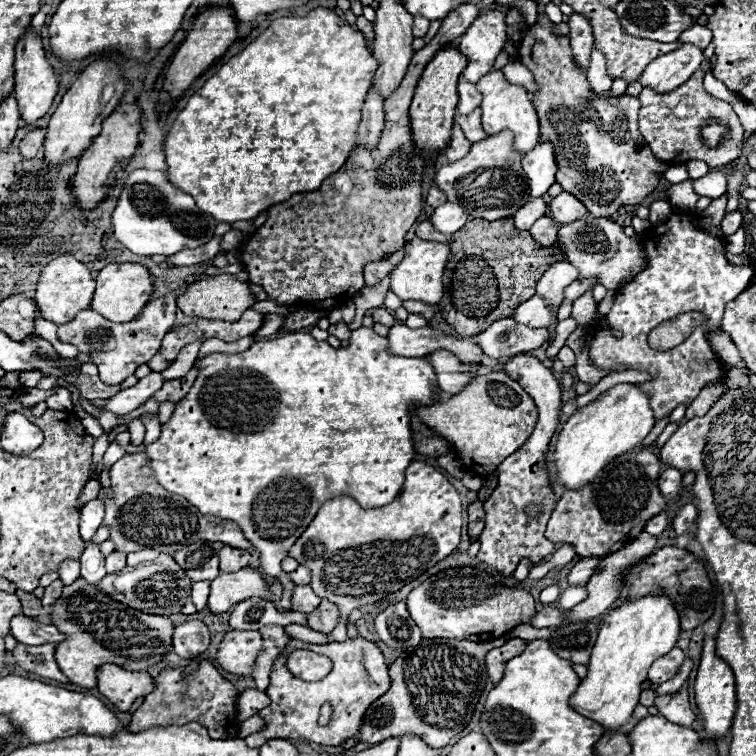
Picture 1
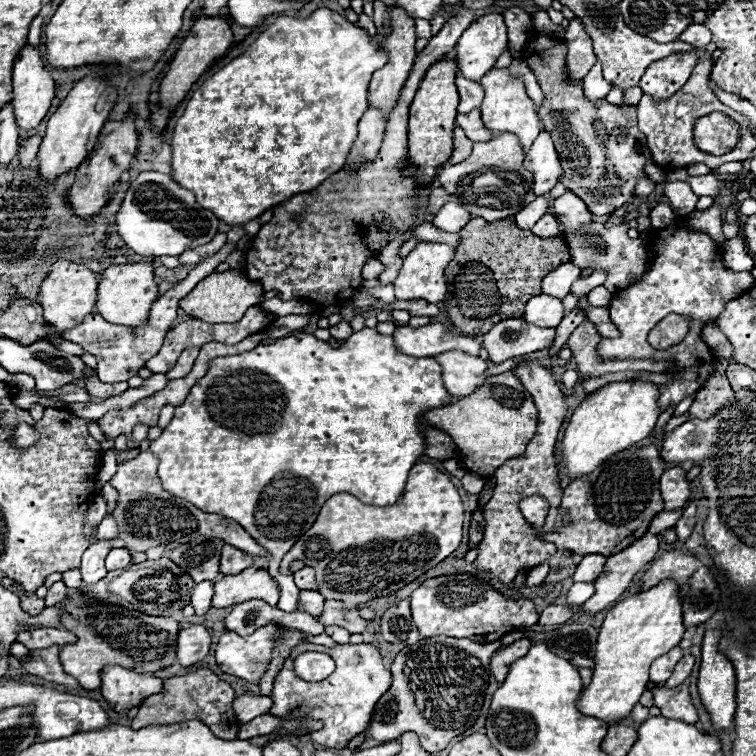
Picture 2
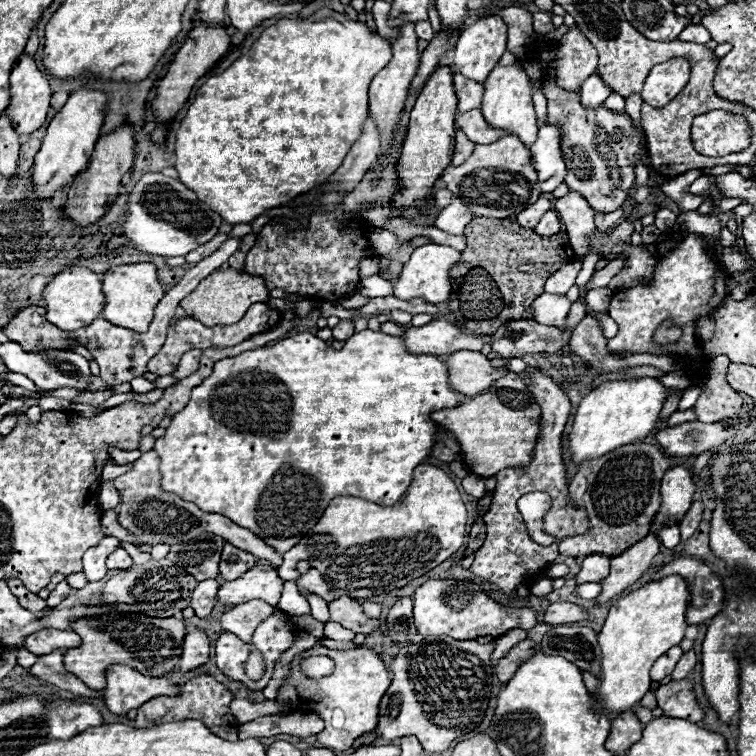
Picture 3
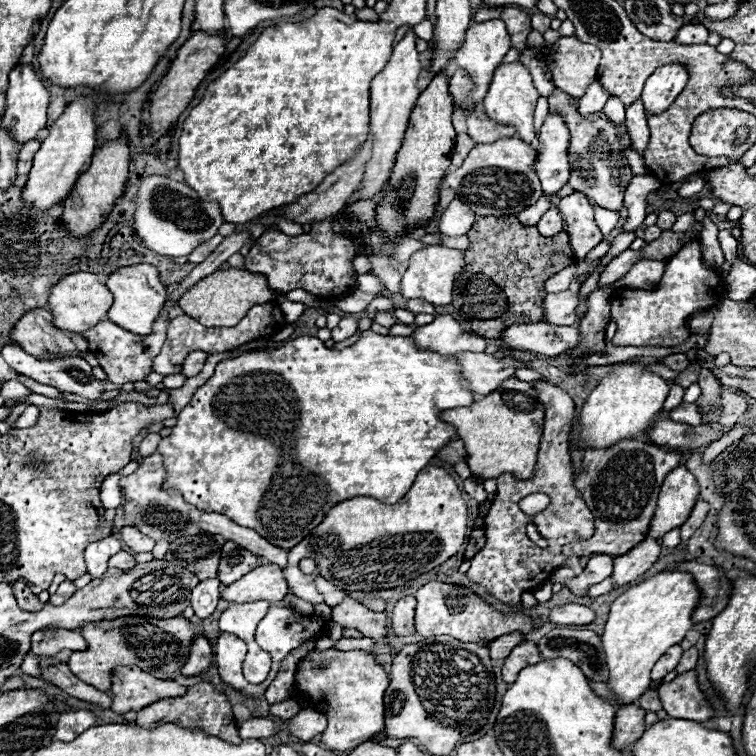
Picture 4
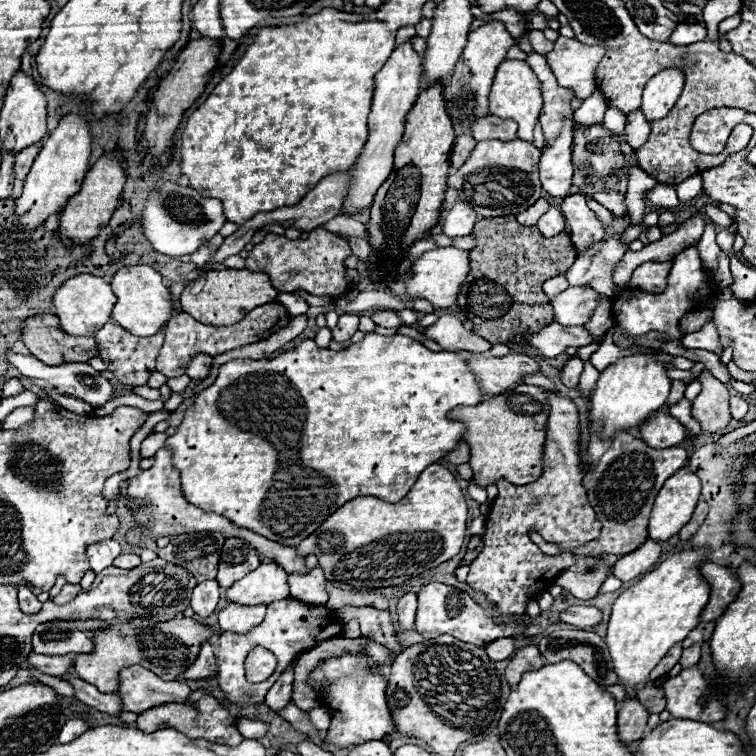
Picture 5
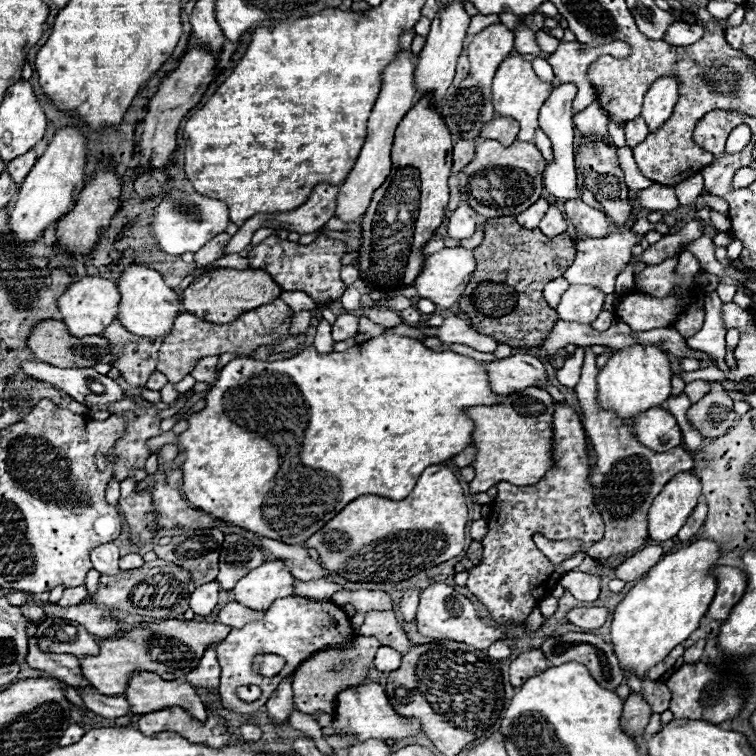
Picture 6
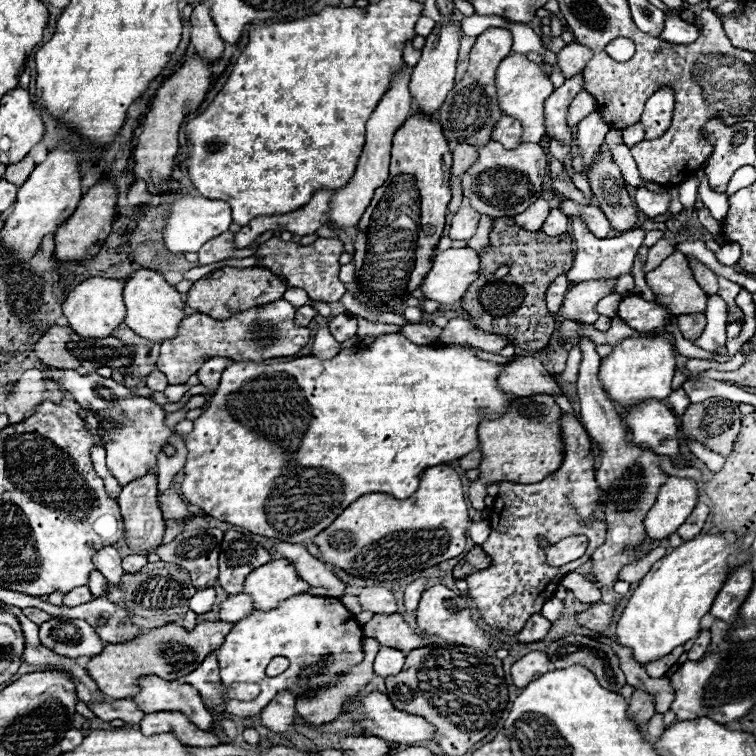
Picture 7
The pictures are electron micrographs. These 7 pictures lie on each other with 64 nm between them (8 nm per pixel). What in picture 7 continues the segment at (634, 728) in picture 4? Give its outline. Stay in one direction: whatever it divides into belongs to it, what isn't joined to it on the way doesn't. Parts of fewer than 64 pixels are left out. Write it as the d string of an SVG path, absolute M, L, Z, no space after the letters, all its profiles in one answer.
M636 688L634 694L632 694L632 698L630 698L628 714L630 714L630 718L632 718L638 726L644 726L644 724L654 716L654 696L648 694L646 690Z

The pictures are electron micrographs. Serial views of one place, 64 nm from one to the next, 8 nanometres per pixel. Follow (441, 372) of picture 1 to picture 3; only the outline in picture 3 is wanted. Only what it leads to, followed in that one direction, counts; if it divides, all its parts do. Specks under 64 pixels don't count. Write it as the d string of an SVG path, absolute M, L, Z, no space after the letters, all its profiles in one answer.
M460 350L446 356L450 368L450 382L454 390L460 390L466 396L476 396L492 388L492 384L508 374L506 366L492 366L490 358L480 352Z

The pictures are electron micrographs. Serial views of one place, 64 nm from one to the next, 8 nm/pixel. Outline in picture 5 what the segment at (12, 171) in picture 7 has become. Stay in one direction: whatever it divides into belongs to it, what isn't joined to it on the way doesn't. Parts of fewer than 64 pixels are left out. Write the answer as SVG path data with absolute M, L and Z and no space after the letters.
M30 146L28 150L22 150L20 154L16 154L14 174L16 174L16 182L18 184L26 178L26 174L28 174L28 170L30 170L30 166L32 166L36 156L38 156L38 146Z

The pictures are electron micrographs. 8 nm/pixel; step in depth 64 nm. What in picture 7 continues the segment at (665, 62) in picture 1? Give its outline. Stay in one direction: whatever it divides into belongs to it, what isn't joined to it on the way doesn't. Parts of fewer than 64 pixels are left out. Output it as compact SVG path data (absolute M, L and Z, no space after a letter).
M660 88L648 98L640 118L640 124L644 126L646 132L646 140L660 138L668 130L672 122L672 110L674 110L674 92L670 88Z

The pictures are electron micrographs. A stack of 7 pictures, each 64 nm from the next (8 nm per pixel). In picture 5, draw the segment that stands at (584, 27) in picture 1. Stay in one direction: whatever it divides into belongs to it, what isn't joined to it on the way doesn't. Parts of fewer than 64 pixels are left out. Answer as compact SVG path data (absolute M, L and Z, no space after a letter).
M558 36L554 50L546 60L558 78L558 84L572 88L574 96L582 102L596 90L594 70L606 52L608 48L604 46L588 46L576 38Z

